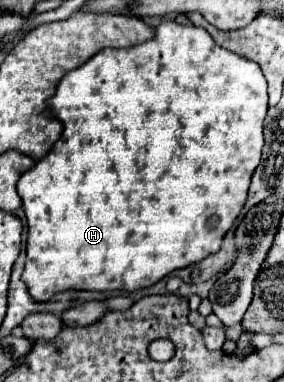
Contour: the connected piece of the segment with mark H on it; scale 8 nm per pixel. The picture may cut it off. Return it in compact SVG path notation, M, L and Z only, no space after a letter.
M172 20L162 22L156 28L156 36L144 44L132 48L106 48L92 56L88 62L72 70L58 84L56 96L48 102L54 116L64 124L64 132L54 148L38 160L28 172L18 180L18 194L22 198L22 208L28 218L28 258L22 274L30 296L36 302L48 302L56 292L62 290L140 290L156 284L170 272L196 264L210 254L218 252L226 232L232 228L236 216L240 214L246 194L250 188L250 178L260 164L264 146L264 118L268 112L266 78L260 66L248 58L242 58L222 46L218 46L204 28L180 26Z

